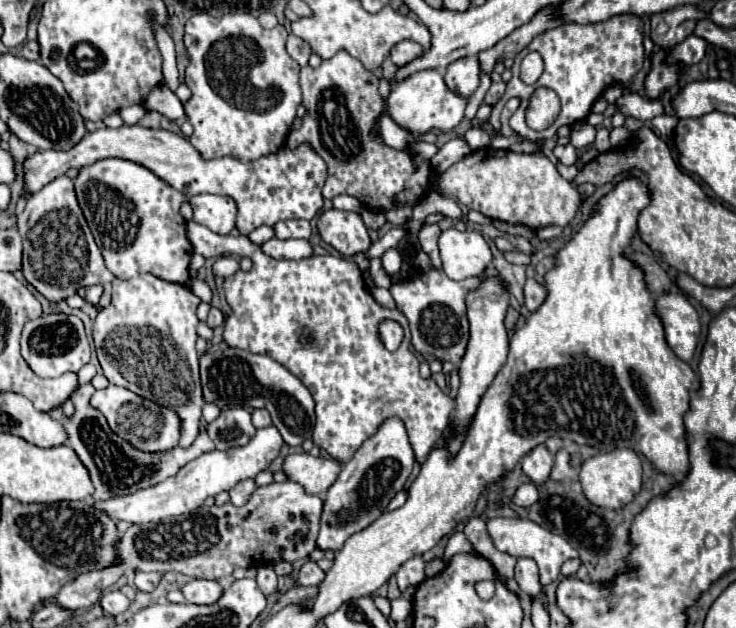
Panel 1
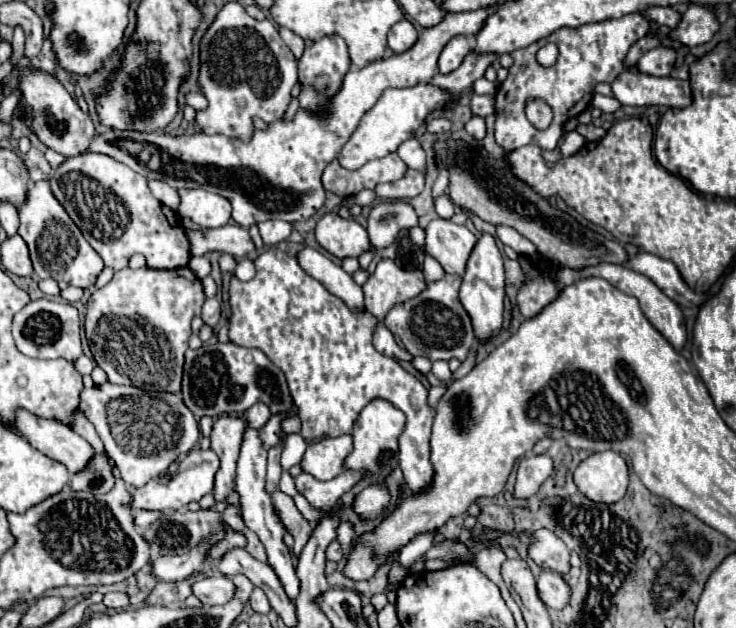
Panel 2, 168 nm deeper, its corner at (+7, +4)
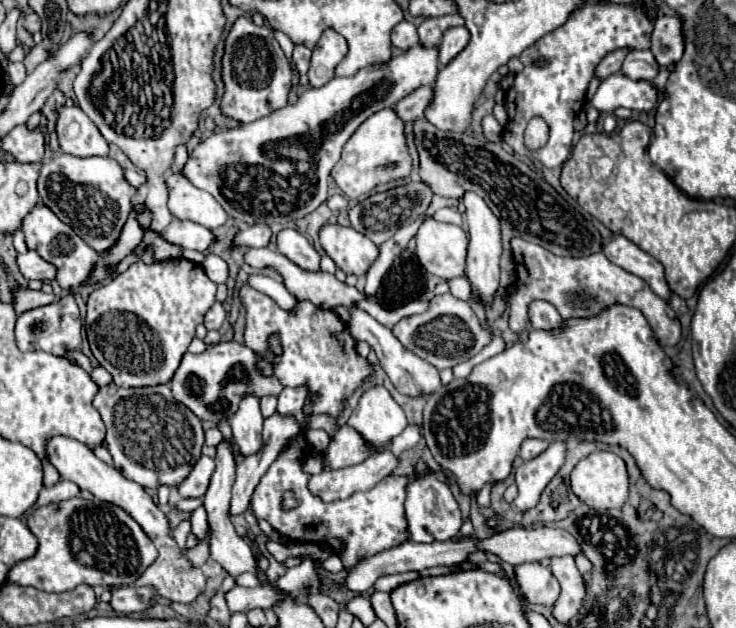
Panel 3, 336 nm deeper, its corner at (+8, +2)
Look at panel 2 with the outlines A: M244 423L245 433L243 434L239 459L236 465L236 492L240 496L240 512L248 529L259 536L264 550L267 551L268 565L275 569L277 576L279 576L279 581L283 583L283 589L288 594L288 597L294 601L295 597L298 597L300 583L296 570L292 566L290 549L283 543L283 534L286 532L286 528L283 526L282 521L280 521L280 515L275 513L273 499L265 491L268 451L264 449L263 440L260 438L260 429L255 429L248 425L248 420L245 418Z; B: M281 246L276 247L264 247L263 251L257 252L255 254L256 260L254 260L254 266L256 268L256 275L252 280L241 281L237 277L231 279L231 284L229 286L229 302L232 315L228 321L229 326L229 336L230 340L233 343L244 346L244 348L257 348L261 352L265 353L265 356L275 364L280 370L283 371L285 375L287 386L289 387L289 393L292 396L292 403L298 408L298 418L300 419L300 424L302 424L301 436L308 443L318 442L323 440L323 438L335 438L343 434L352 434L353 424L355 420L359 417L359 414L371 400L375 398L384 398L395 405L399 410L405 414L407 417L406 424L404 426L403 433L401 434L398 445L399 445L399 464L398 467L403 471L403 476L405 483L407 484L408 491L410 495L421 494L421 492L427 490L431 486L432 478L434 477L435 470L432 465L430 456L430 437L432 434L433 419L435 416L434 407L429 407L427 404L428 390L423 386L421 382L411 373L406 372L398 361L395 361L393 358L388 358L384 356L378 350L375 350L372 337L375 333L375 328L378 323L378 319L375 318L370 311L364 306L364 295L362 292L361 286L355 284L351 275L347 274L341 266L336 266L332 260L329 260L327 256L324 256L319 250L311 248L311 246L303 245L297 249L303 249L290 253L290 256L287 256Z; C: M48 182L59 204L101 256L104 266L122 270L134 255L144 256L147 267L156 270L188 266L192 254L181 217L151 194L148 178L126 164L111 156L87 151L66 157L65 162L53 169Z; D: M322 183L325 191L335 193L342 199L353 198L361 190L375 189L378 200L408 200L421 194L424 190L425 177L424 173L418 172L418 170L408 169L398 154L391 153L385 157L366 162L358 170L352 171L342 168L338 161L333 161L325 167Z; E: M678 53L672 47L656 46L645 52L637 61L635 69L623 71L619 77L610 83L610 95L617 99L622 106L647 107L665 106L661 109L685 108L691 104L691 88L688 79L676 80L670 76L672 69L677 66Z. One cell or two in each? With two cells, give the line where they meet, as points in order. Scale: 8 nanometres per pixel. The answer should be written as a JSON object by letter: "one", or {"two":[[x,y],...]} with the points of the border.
{"A":"one","B":{"two":[[294,252],[296,261],[312,277],[317,279],[351,309],[366,309]]},"C":"one","D":{"two":[[408,169],[402,177],[379,184],[375,189]]},"E":{"two":[[635,69],[650,75],[669,76]]}}

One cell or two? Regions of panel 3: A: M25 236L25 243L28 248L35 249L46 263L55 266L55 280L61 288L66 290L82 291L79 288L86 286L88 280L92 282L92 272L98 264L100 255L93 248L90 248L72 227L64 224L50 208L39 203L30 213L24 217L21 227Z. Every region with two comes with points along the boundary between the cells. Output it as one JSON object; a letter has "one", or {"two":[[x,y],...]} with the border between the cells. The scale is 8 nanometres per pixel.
{"A":"one"}

